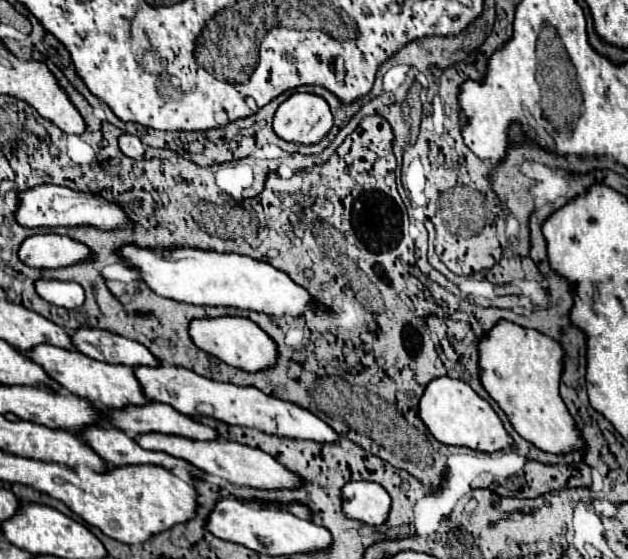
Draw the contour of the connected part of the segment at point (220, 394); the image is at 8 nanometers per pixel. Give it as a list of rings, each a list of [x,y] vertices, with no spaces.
[[[138,365],[138,367],[134,367],[134,375],[148,401],[168,403],[184,415],[214,417],[218,421],[224,421],[226,425],[254,427],[258,431],[264,431],[270,435],[292,437],[292,439],[312,439],[318,443],[328,443],[328,441],[340,439],[334,433],[334,429],[330,429],[324,421],[320,421],[310,411],[306,411],[294,403],[270,397],[256,387],[238,387],[234,383],[214,381],[214,379],[194,373],[192,369],[174,367],[174,365],[158,365],[158,367]]]

